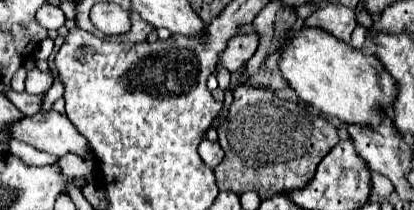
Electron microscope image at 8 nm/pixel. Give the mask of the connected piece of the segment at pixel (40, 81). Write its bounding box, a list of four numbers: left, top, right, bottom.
[25,67,53,95]

